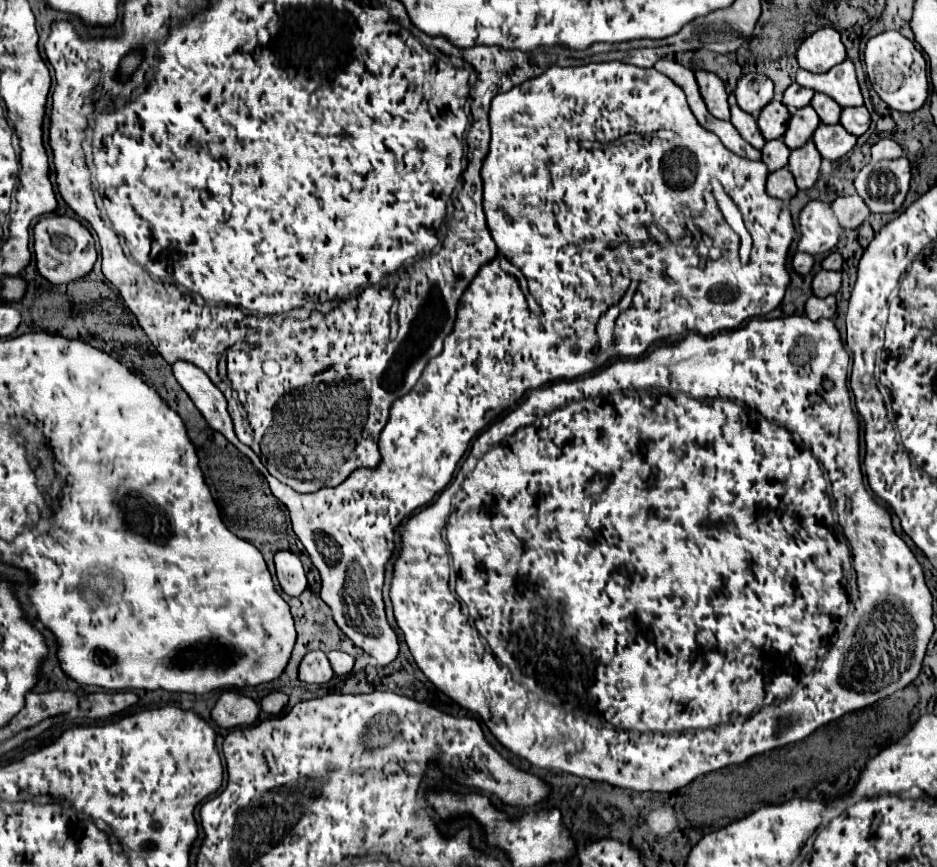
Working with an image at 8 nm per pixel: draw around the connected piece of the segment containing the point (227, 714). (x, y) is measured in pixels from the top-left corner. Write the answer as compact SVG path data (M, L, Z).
M232 690L222 692L216 706L212 708L212 718L224 728L250 726L258 720L258 714L260 714L260 704L256 700Z

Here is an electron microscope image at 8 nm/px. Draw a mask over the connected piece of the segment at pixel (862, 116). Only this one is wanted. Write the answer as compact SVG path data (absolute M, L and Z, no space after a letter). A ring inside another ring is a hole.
M866 106L844 108L842 118L840 118L840 124L854 136L862 136L870 128L870 112L866 110Z

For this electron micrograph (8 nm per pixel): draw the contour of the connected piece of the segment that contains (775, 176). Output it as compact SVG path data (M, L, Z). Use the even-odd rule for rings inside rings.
M782 168L782 170L776 170L768 176L768 182L766 182L766 190L770 196L778 198L778 200L784 200L784 202L790 202L794 196L796 196L796 182L792 180L792 172L788 172L788 168Z

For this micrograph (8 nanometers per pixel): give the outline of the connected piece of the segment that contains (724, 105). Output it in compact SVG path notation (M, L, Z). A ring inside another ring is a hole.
M698 70L696 80L710 114L720 120L730 120L730 104L728 104L728 92L724 80L706 70Z

